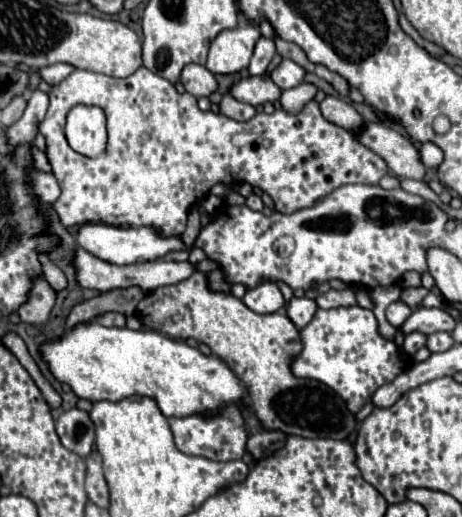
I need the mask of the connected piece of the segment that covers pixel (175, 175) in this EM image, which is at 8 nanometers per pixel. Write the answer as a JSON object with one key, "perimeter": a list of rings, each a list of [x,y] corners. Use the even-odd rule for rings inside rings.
{"perimeter":[[[138,67],[124,79],[74,69],[72,75],[52,87],[50,107],[44,121],[38,125],[38,131],[46,137],[46,157],[52,167],[52,175],[56,177],[62,191],[52,207],[64,227],[84,223],[152,227],[158,231],[158,235],[172,237],[184,233],[188,211],[202,199],[206,199],[210,187],[218,183],[232,185],[234,179],[246,181],[252,187],[268,193],[276,203],[276,211],[296,213],[300,209],[312,207],[342,185],[376,185],[380,177],[388,173],[388,165],[382,161],[382,157],[358,143],[350,131],[326,121],[316,101],[308,101],[296,115],[278,107],[274,109],[274,113],[256,113],[250,121],[234,121],[222,113],[200,111],[194,95],[178,93],[168,79],[152,73],[146,67]],[[78,103],[96,105],[106,113],[108,145],[100,157],[90,159],[86,155],[80,155],[66,141],[66,115]],[[236,133],[248,133],[252,141],[248,145],[236,147],[232,145],[232,135]]]}

